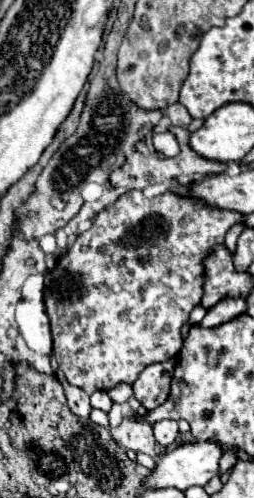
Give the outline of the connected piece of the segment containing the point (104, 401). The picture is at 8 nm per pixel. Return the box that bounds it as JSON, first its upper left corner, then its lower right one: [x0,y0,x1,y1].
[91,391,113,411]

